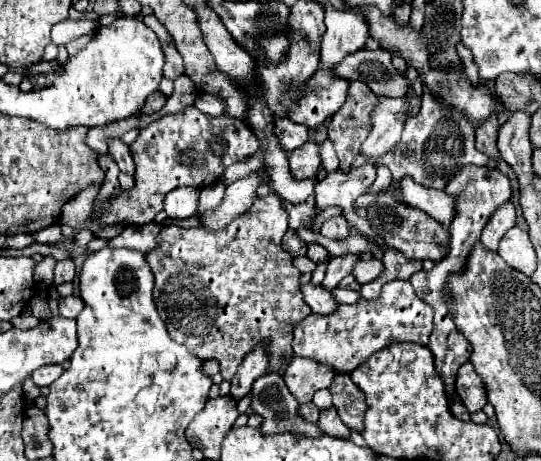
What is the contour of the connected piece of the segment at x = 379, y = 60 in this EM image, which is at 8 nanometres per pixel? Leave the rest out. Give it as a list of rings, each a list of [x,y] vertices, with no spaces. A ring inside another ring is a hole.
[[[383,49],[351,53],[341,65],[333,67],[333,73],[349,81],[363,81],[379,97],[403,97],[409,89],[407,79],[391,65],[391,55]]]

